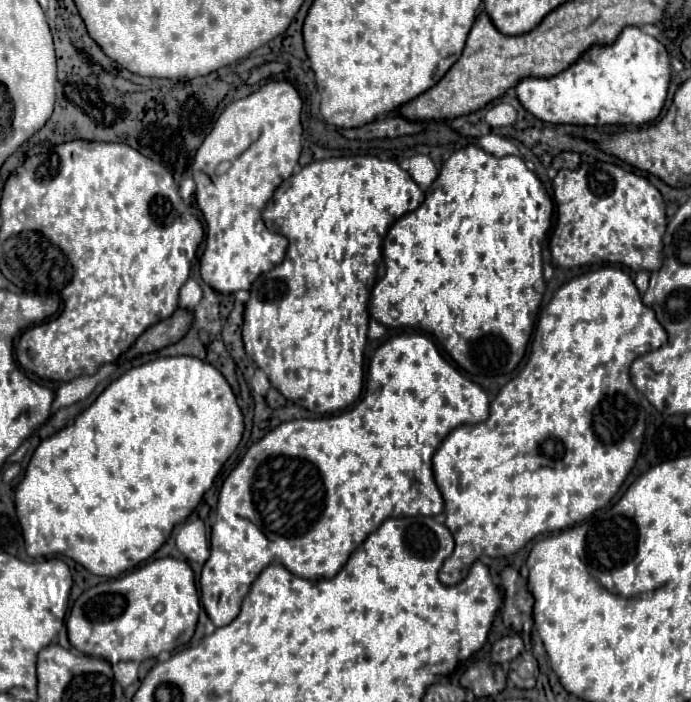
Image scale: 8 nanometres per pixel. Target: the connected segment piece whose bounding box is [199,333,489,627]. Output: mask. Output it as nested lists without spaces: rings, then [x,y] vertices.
[[[409,333],[389,339],[377,349],[369,363],[367,387],[359,405],[323,419],[281,423],[255,443],[225,479],[216,507],[217,523],[211,529],[210,556],[199,581],[207,615],[211,615],[217,627],[231,623],[253,579],[271,563],[282,563],[293,575],[303,579],[329,579],[339,573],[349,555],[385,519],[439,515],[443,511],[443,497],[433,479],[431,461],[435,449],[451,429],[485,421],[487,413],[487,393],[463,377],[457,367],[441,355],[431,337]]]

